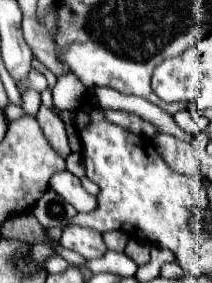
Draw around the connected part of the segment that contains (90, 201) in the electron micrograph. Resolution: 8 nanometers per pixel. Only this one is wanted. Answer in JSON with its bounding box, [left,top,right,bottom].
[50,170,96,212]

